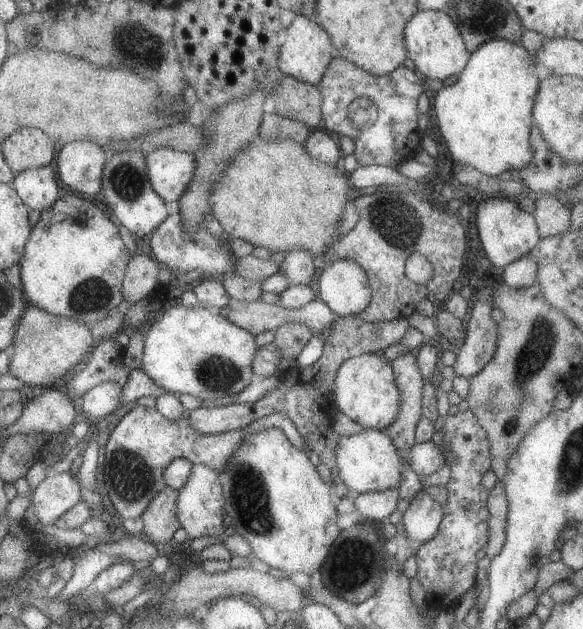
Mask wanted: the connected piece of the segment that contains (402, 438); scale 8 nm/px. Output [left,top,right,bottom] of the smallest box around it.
[384,350,423,453]

